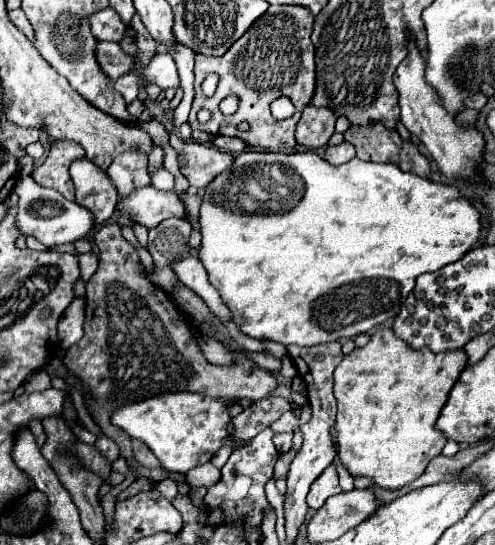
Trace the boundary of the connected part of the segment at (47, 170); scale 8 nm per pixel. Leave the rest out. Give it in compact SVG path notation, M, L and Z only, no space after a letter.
M54 141L48 157L34 169L32 179L42 187L60 191L66 199L74 199L74 183L70 179L68 167L82 155L84 149L76 141Z

